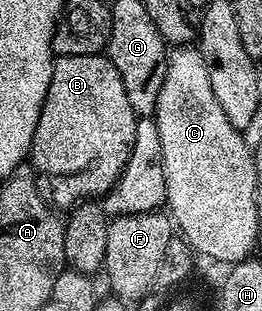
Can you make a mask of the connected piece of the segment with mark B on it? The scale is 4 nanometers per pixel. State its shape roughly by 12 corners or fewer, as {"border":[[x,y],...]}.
{"border":[[57,56],[28,156],[70,209],[138,120],[109,57]]}

